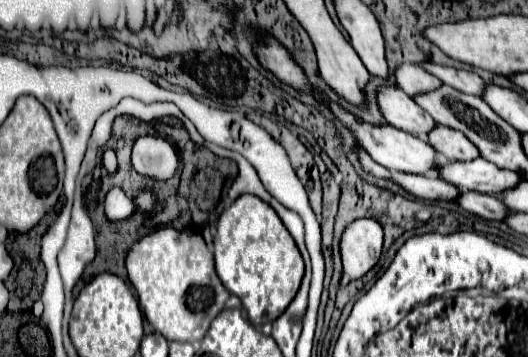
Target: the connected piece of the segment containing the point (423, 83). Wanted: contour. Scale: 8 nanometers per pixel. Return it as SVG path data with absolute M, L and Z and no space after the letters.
M404 63L404 65L396 67L394 77L396 77L398 87L410 97L416 93L432 91L438 85L442 85L440 81L436 81L434 75L428 75L424 69L420 69L418 65L412 65L412 63Z

